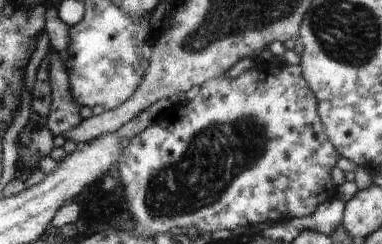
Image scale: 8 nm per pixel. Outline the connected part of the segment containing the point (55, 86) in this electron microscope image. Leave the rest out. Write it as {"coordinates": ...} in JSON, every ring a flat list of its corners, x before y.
{"coordinates":[[50,51,49,55,50,84,52,88,52,106,47,114,47,127,53,136,66,134,82,122,81,105,74,100,71,93,69,76,64,62,58,53]]}

